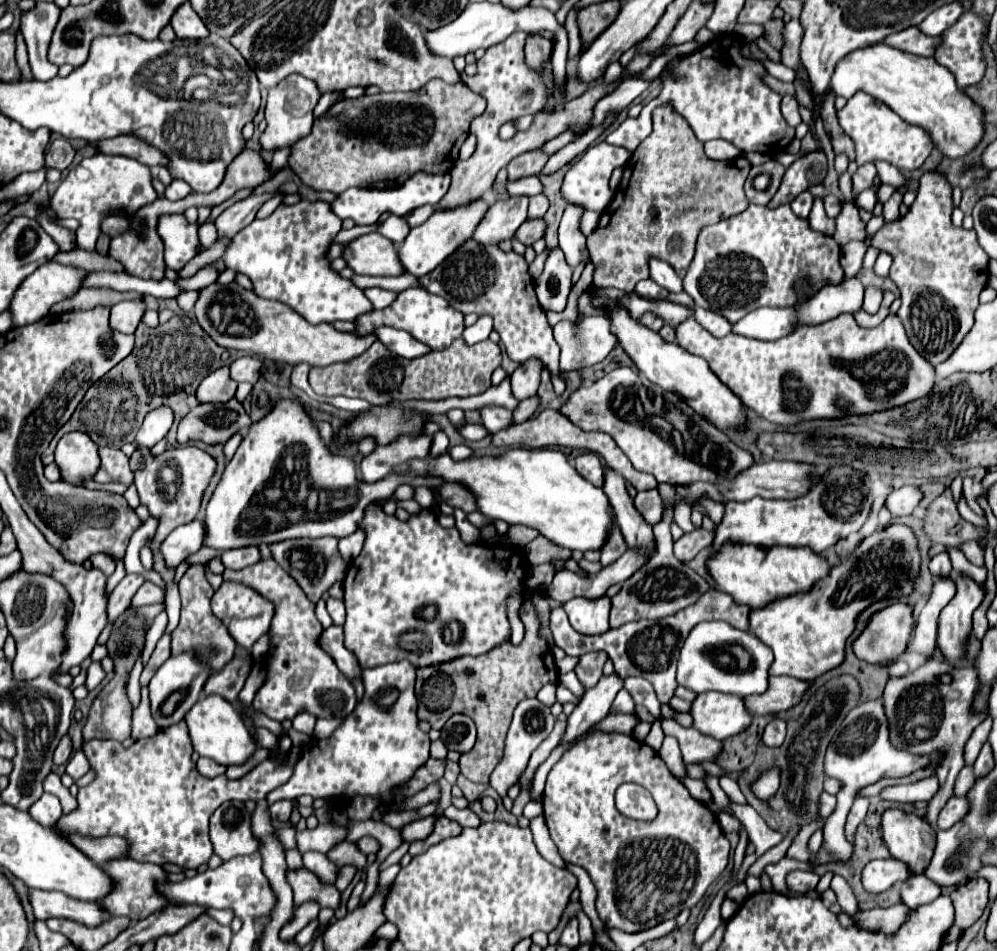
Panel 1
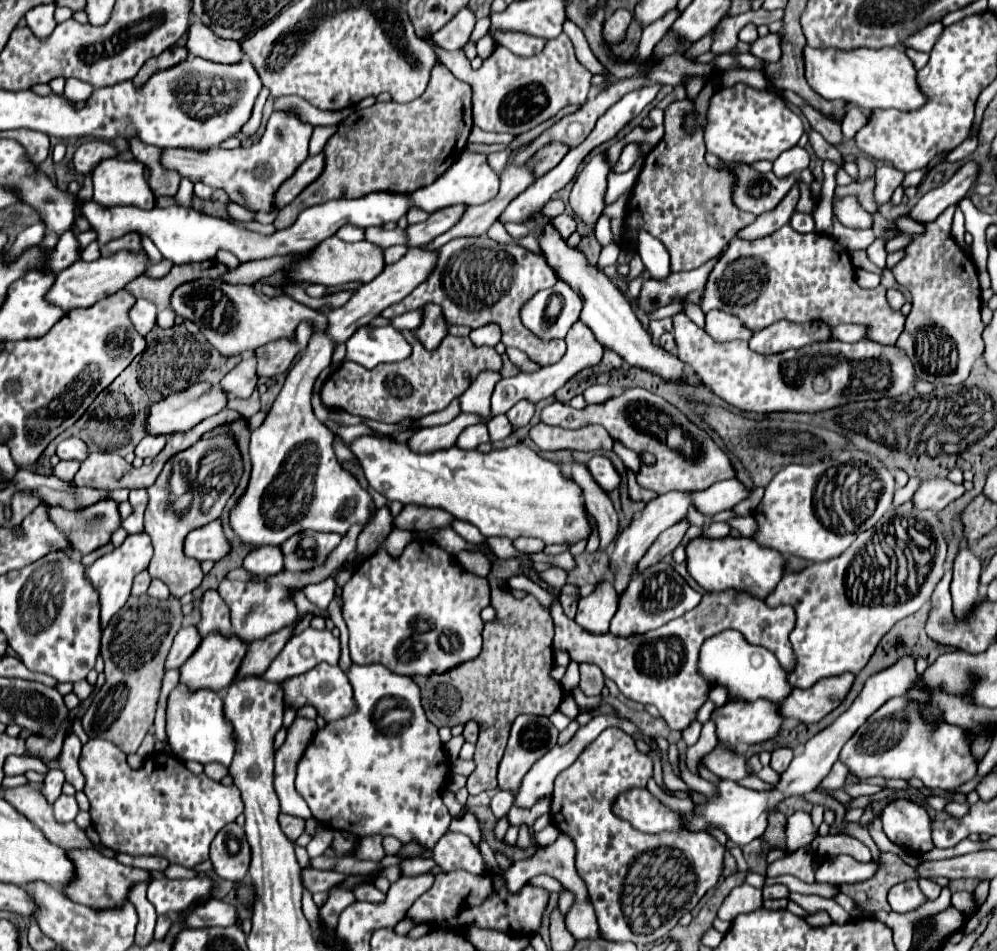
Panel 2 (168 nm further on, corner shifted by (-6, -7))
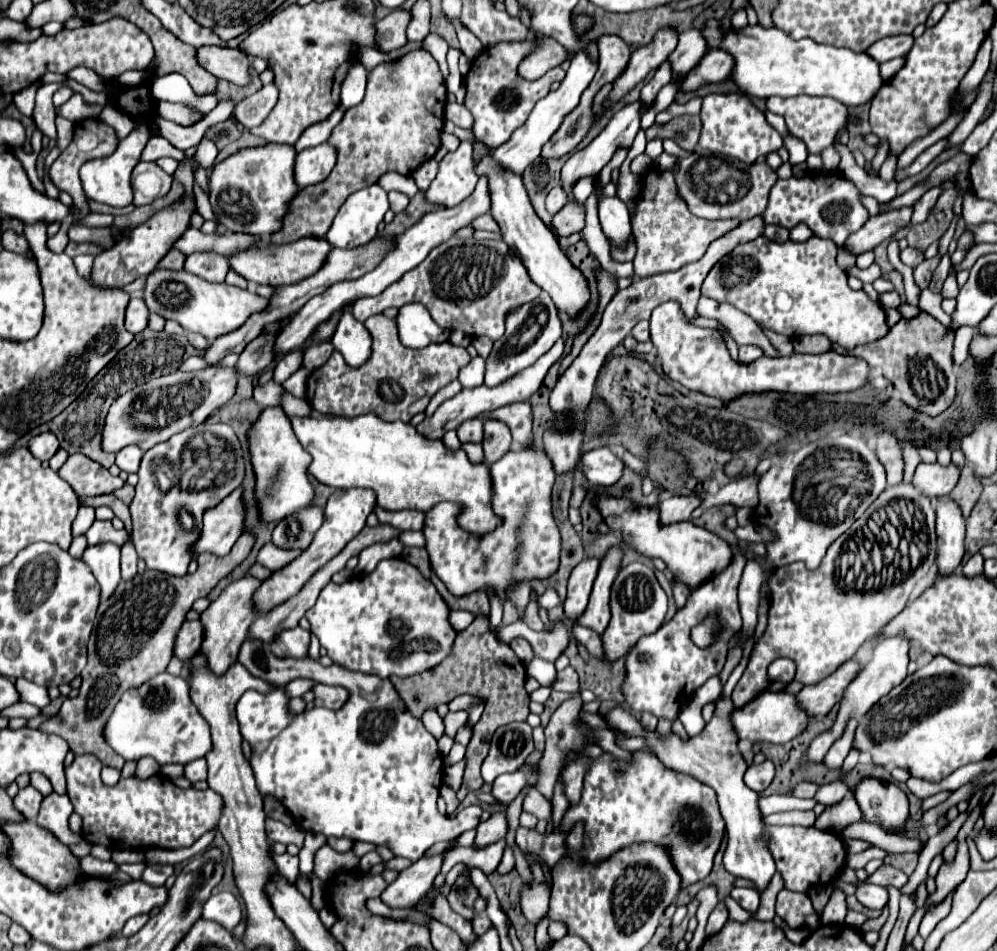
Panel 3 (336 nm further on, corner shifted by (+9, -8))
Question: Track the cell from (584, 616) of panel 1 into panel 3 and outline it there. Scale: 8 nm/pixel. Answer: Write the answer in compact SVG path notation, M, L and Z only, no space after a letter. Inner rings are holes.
M590 557L590 559L584 559L582 563L578 563L570 575L570 581L568 581L568 595L564 599L564 615L576 623L578 617L584 615L584 609L588 607L588 599L590 599L590 593L592 593L592 585L594 585L594 579L596 579L596 573L598 573L598 559Z

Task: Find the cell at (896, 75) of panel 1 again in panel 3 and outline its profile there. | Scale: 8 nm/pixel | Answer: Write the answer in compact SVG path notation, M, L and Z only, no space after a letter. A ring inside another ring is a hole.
M708 21L704 27L704 37L708 45L718 49L728 49L734 55L736 67L732 71L734 83L740 87L742 93L754 97L796 97L796 95L810 95L810 97L834 97L846 107L862 107L870 103L884 79L880 75L880 65L868 53L856 53L850 49L840 49L832 45L820 45L812 39L794 41L778 27L764 29L760 25L746 27L740 33L728 31L722 39L718 29L720 21Z

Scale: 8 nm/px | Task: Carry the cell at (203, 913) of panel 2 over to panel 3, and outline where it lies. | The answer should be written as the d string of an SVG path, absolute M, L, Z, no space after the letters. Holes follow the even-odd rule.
M220 893L220 895L212 895L206 905L204 905L204 913L202 919L212 919L218 921L222 927L226 927L228 931L232 931L240 919L242 919L242 911L240 911L240 903L234 895L230 893Z

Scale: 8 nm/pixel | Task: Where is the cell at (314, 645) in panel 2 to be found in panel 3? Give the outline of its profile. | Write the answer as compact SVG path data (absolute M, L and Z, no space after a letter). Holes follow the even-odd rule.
M294 627L288 631L282 631L272 643L272 653L276 657L294 657L294 659L306 659L308 647L310 647L310 631L302 627Z

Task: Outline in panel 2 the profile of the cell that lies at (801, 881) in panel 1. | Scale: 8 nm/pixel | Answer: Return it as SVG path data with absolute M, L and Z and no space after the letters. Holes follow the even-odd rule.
M773 884L763 888L763 898L787 898L789 890L783 884Z

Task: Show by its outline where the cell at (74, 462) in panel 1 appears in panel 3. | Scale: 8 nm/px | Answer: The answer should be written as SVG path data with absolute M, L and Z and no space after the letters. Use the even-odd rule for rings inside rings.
M40 433L30 441L30 453L40 461L48 461L60 449L60 441L52 433Z

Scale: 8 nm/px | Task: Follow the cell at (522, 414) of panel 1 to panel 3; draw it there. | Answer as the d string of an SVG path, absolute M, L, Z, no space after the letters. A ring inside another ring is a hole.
M470 419L470 421L464 421L464 425L460 425L460 441L462 443L482 443L482 437L484 437L484 427L482 427L482 419Z

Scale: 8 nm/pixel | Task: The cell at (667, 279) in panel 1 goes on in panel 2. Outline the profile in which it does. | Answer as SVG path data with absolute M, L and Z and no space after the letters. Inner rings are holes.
M639 230L639 234L637 234L637 252L639 252L645 268L651 272L653 278L663 280L671 274L669 256L667 256L667 250L661 244L661 240L657 240L651 234Z

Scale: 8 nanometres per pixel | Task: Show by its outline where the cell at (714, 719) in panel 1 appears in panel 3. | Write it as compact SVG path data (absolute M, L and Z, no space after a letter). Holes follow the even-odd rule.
M778 691L778 693L762 693L750 703L746 703L740 709L734 709L730 713L732 729L736 731L738 739L750 739L752 743L788 743L792 741L800 731L804 731L808 723L808 715L796 705L794 695Z

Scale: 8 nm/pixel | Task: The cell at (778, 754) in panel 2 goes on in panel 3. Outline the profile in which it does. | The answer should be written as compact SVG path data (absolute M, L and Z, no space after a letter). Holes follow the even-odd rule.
M768 759L760 765L750 765L744 775L746 785L758 793L764 791L772 783L772 779L774 779L774 763Z

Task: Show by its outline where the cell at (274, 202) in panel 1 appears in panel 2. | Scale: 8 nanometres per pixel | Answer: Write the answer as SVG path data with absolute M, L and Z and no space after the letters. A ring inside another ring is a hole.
M230 203L228 205L228 213L232 219L243 222L253 221L256 214L256 212L249 210L249 208L243 208L235 203Z

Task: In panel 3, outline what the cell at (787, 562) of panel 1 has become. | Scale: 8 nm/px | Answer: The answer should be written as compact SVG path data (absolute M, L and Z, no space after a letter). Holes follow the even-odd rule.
M598 495L596 507L604 515L604 521L610 529L624 531L624 541L640 551L646 557L660 557L672 571L678 583L684 583L690 589L696 589L706 579L722 573L732 563L732 547L722 541L718 535L692 525L690 521L682 521L676 525L660 527L658 525L658 509L652 507L636 507L628 497L608 497Z

